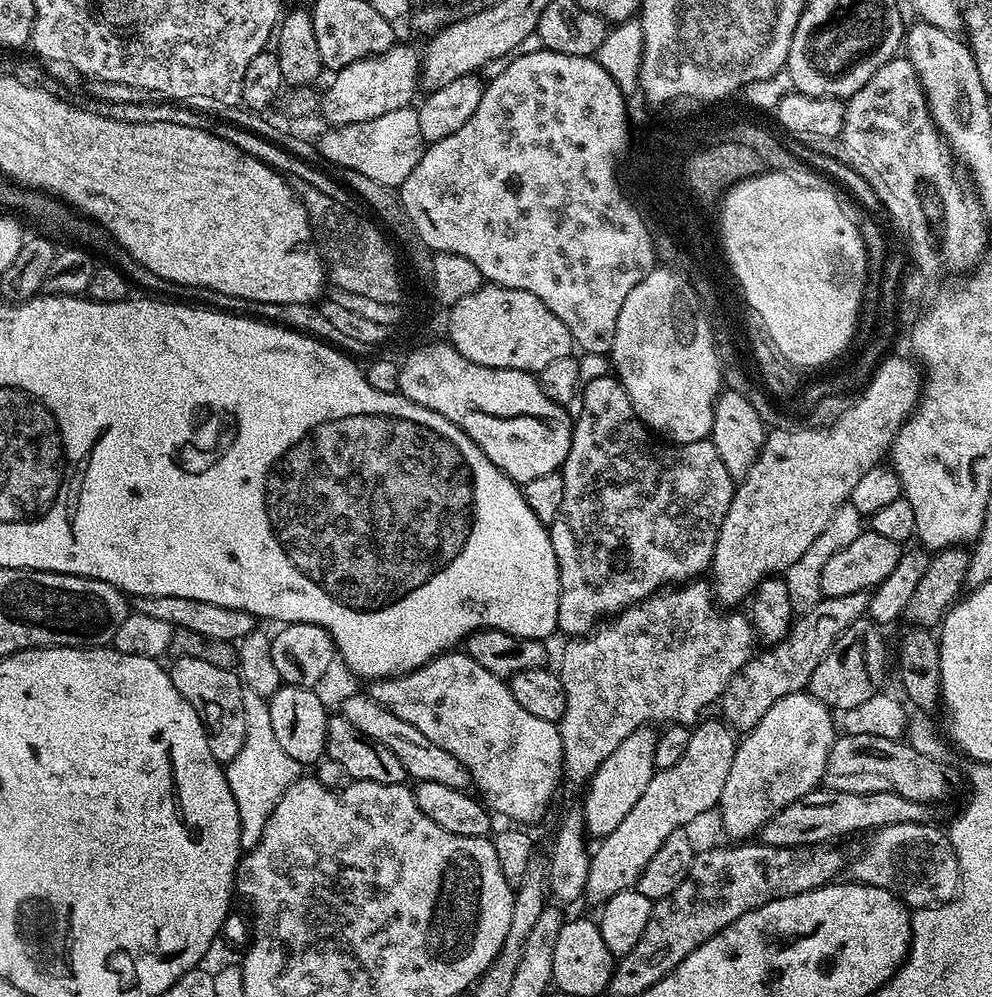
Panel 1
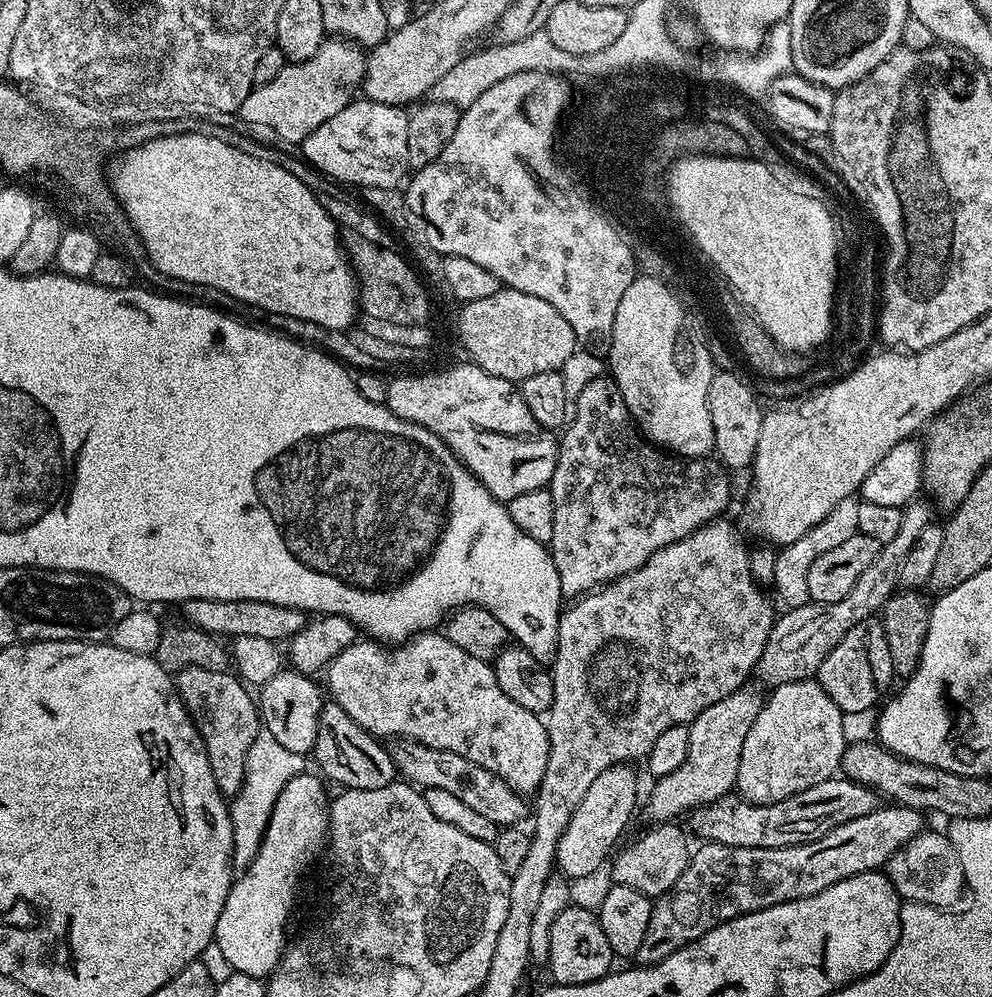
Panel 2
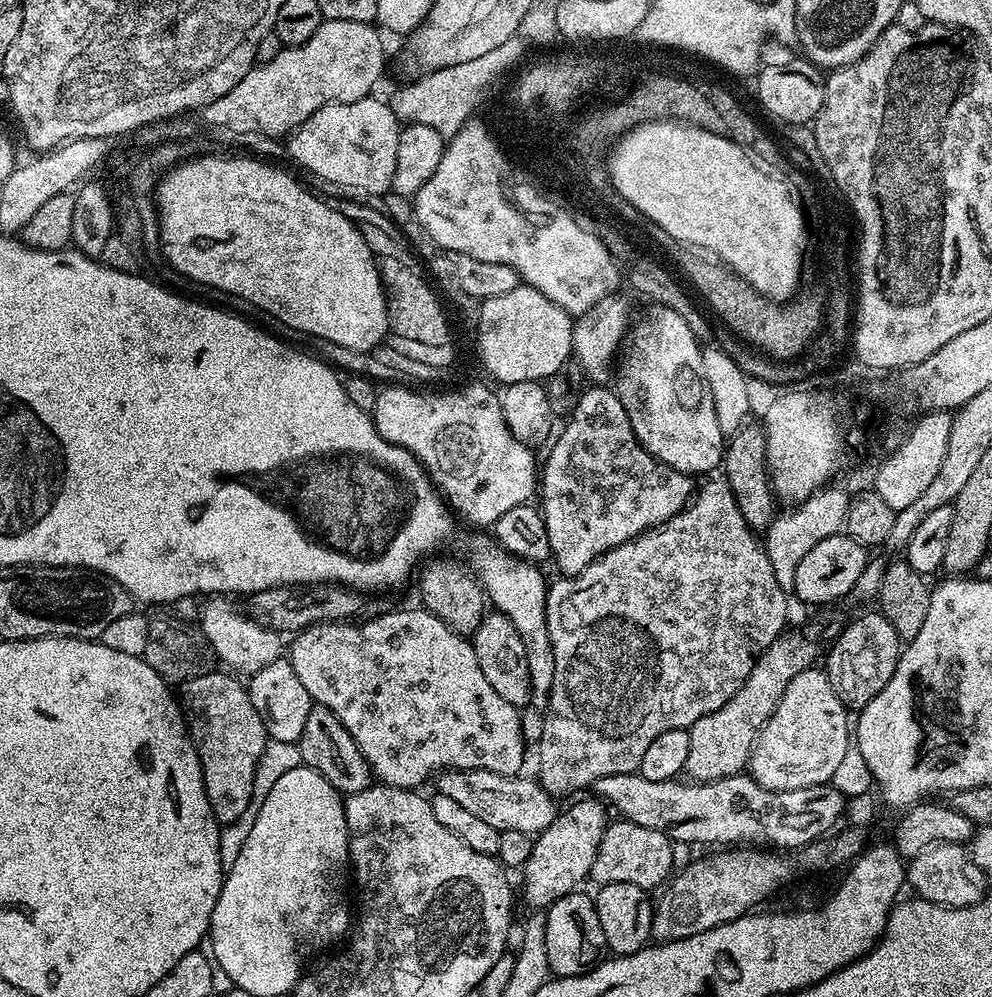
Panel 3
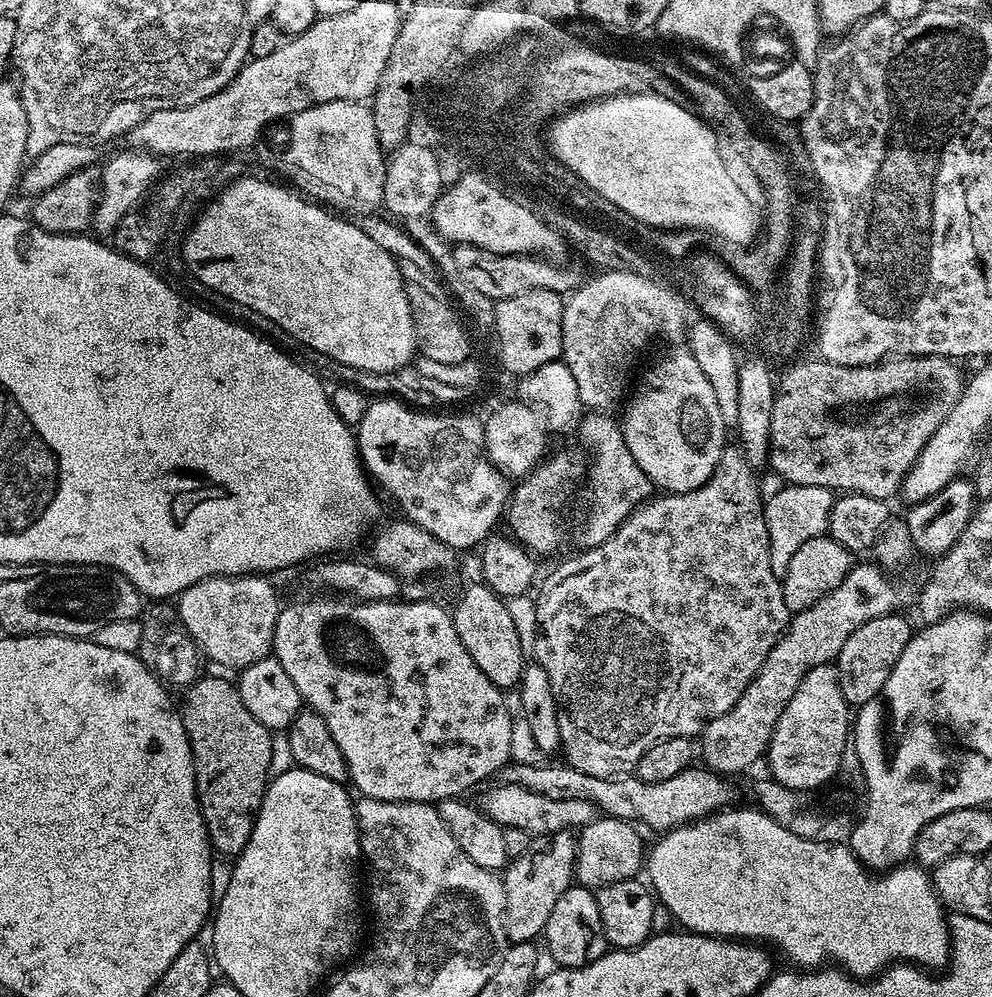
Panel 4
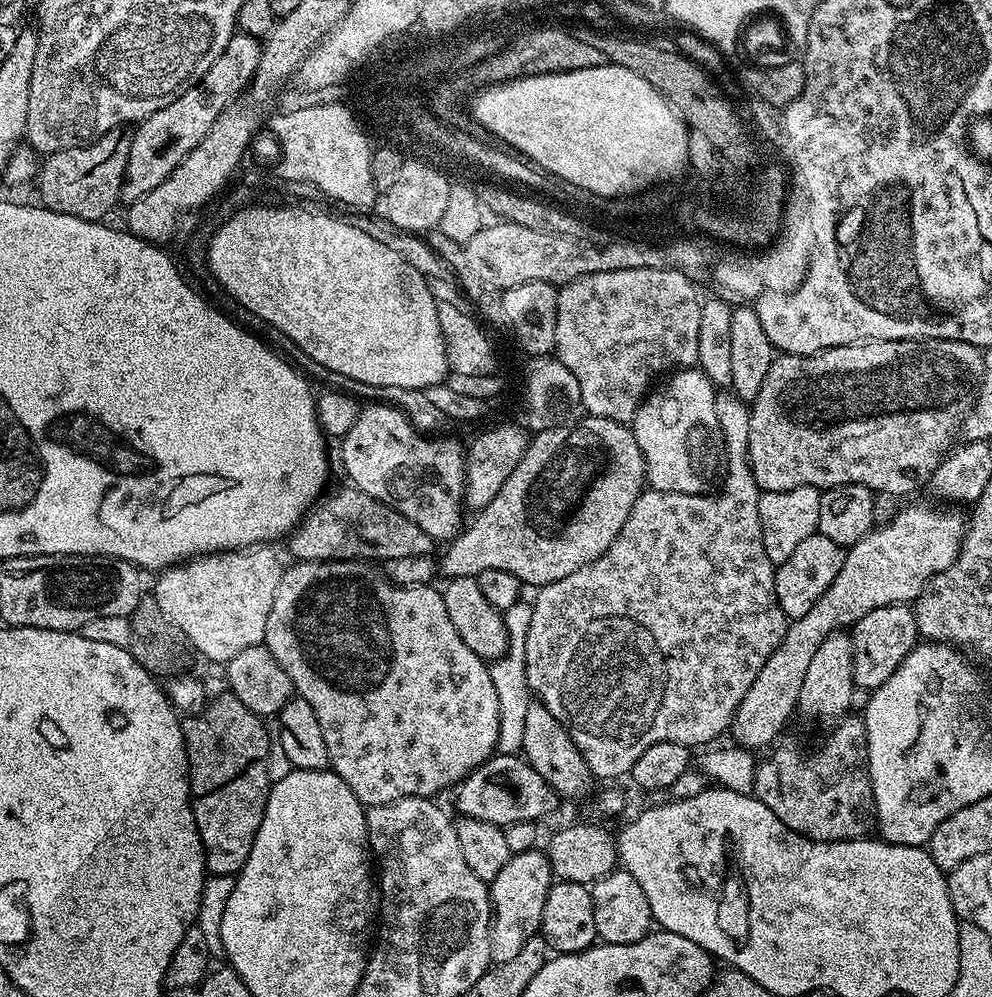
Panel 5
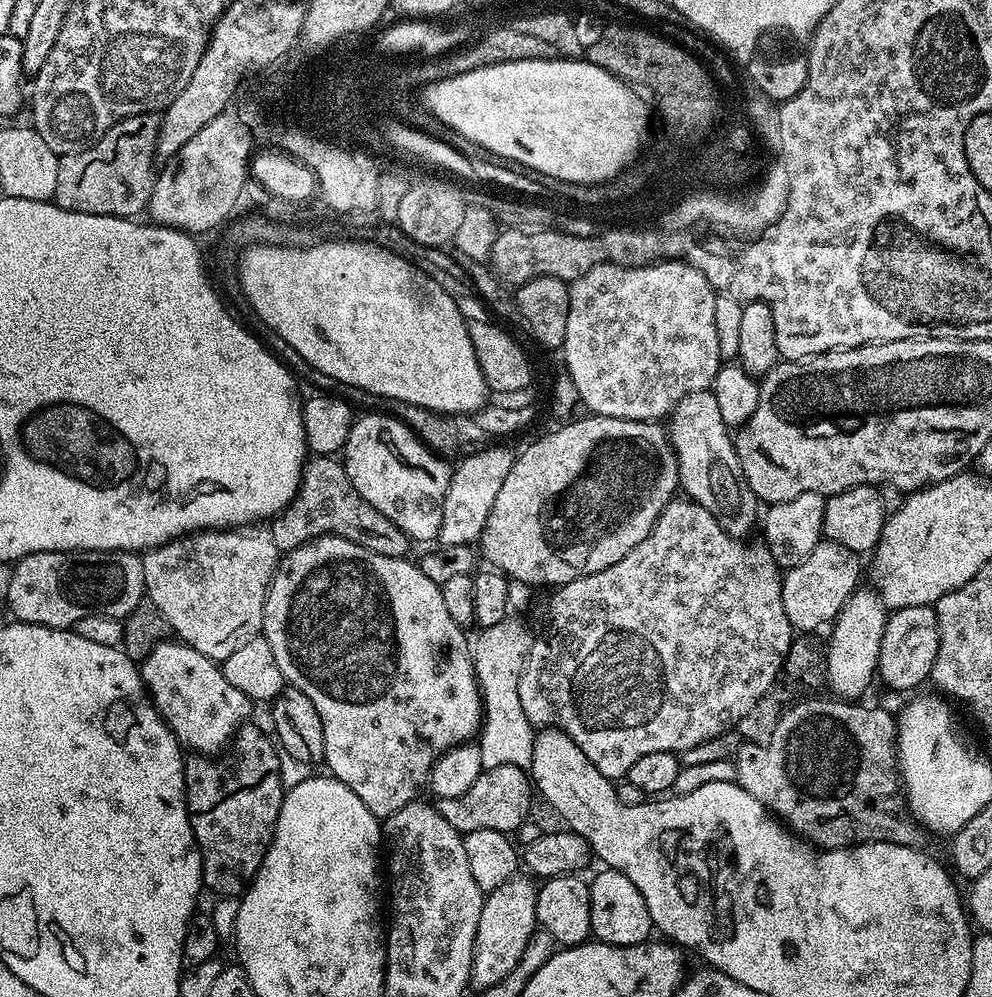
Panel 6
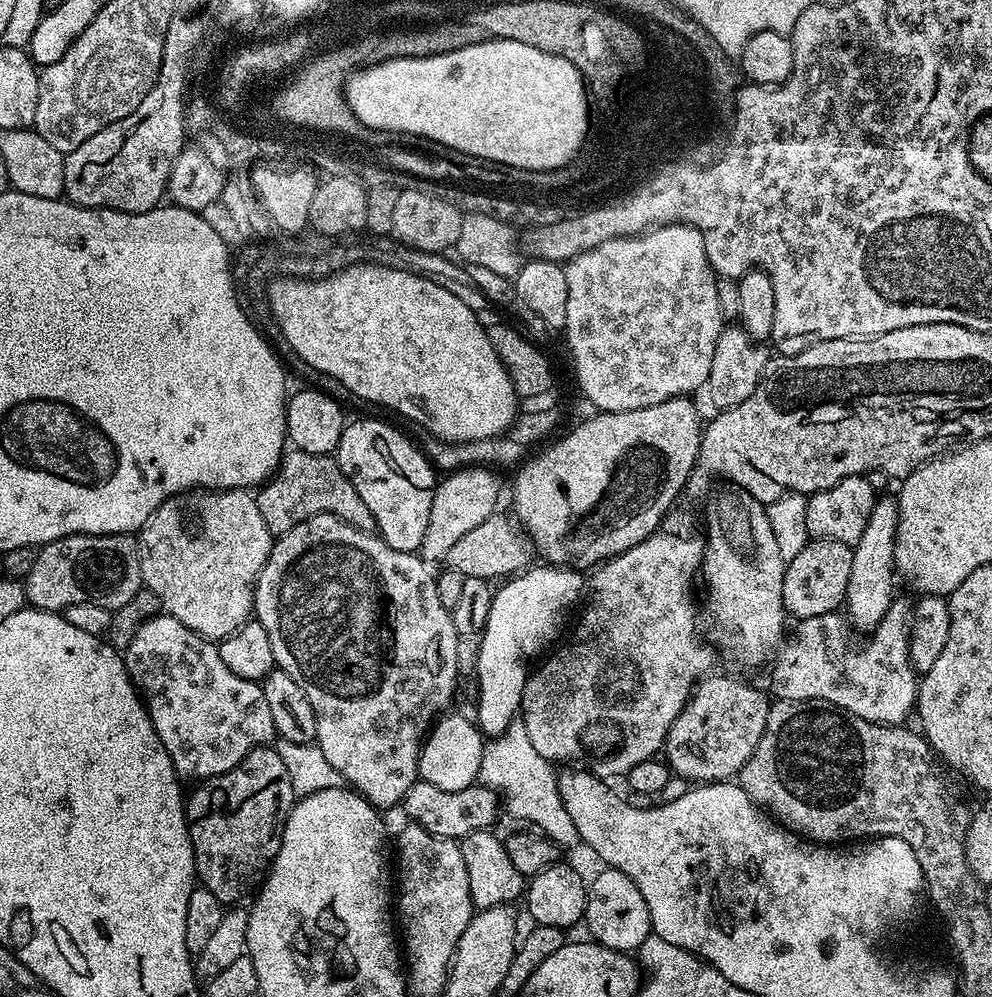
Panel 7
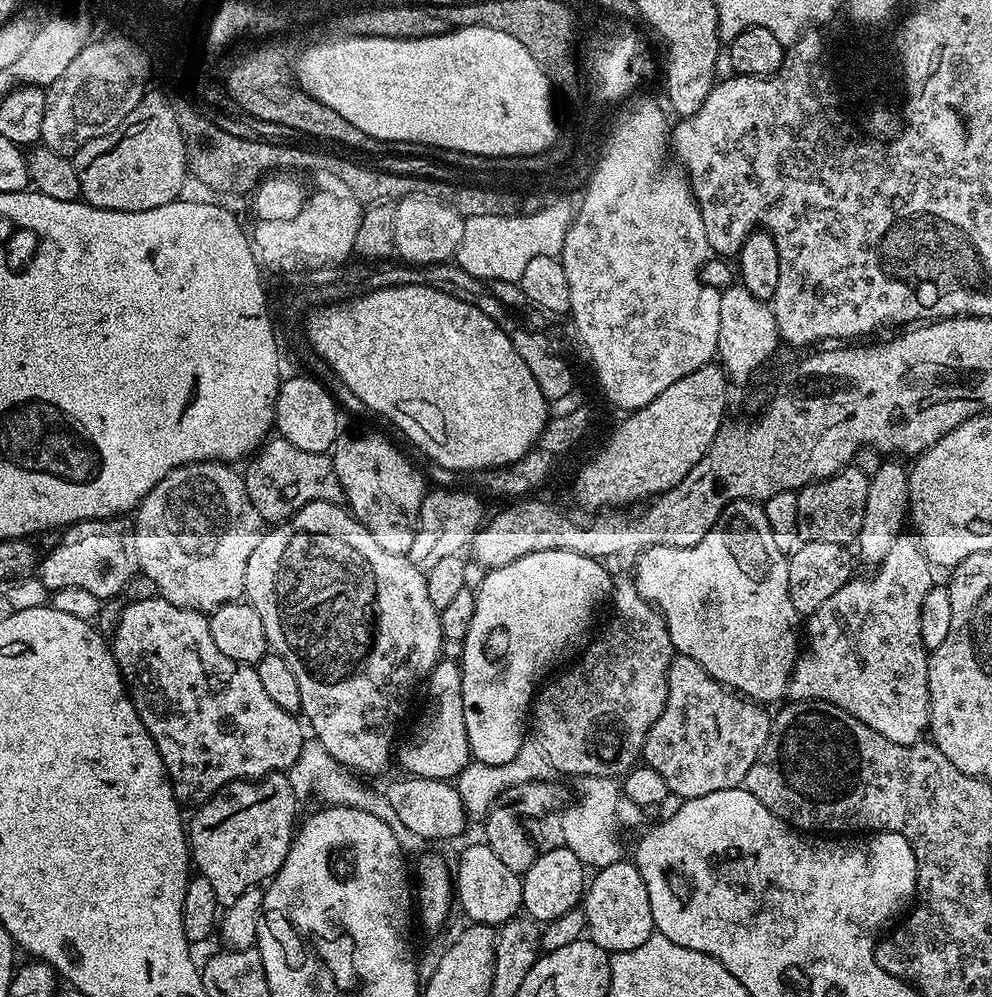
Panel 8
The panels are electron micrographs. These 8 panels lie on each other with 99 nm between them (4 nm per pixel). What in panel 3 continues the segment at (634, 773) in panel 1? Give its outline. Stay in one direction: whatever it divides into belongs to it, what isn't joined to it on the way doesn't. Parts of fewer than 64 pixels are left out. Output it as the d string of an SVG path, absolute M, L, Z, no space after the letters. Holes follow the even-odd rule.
M580 800L568 809L561 811L546 826L546 830L533 839L532 853L526 858L522 875L524 875L524 900L529 909L544 910L553 904L559 896L575 892L581 887L583 880L592 875L594 854L598 854L598 846L602 842L604 829L610 823L610 812L603 800Z

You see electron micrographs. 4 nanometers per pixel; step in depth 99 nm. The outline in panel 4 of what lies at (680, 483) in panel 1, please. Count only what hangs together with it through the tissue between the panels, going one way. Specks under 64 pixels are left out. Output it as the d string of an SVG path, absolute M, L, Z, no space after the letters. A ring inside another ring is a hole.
M604 410L589 411L580 422L579 434L579 443L586 449L590 463L586 468L588 513L581 518L576 528L576 544L577 549L587 550L614 535L624 519L653 495L654 485L642 466L634 462L634 454L630 454L630 446L626 446L624 429L617 417L615 420L612 414Z

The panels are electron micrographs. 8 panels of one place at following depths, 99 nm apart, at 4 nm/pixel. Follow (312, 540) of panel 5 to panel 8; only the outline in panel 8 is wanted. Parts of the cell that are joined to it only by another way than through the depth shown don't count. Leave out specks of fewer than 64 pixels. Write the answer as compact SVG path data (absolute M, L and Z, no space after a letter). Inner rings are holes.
M283 438L275 439L269 439L247 461L248 469L243 469L242 472L246 494L250 502L254 502L254 510L258 510L263 520L275 526L283 520L288 520L310 502L330 502L339 505L345 503L344 487L338 482L331 455L298 450L298 446L286 442Z

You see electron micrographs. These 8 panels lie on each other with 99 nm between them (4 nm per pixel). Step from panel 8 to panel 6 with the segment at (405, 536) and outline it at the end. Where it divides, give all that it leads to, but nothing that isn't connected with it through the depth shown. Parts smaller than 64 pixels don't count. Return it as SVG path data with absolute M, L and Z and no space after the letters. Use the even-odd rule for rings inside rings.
M383 412L357 415L342 449L342 463L354 490L374 510L386 514L409 541L435 541L439 537L440 507L450 486L452 468L445 457L427 448L401 420Z

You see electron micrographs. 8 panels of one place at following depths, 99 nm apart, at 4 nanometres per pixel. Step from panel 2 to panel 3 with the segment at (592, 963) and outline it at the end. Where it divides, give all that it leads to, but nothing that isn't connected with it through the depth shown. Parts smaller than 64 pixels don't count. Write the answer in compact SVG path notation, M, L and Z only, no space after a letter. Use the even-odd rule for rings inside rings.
M584 890L559 896L546 909L546 958L553 977L585 976L590 969L605 959L608 952L602 922L598 922L595 899Z

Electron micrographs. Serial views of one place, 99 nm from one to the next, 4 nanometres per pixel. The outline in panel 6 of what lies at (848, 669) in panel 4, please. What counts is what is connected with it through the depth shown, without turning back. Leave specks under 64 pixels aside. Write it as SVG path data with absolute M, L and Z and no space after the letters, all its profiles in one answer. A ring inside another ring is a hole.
M906 606L887 613L884 627L880 629L880 643L876 650L876 671L892 688L906 692L927 681L936 661L938 642L936 611L933 607Z

